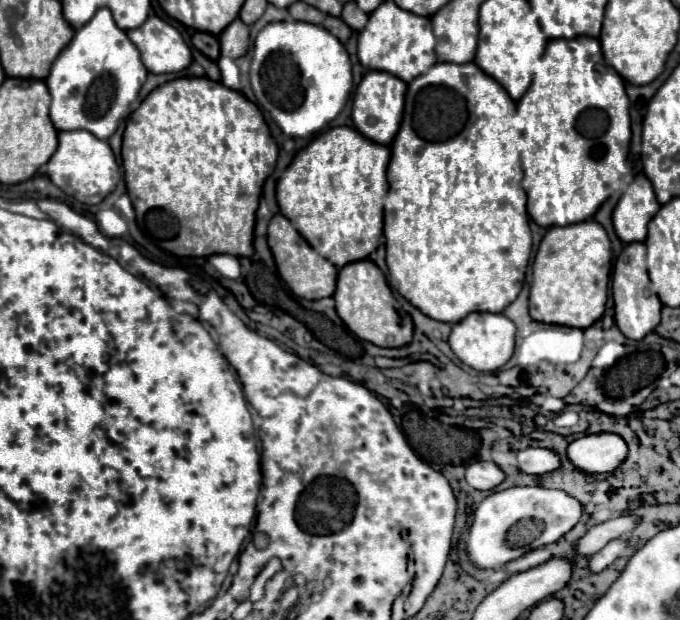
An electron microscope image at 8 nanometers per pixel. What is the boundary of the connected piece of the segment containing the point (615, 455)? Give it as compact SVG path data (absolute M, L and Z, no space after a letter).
M589 434L567 446L567 458L583 474L613 472L627 456L627 444L617 434Z

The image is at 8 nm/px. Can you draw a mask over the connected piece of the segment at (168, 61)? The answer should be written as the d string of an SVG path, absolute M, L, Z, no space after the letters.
M159 16L147 18L141 28L129 30L127 36L141 52L141 60L151 74L181 72L191 64L191 50L181 34Z

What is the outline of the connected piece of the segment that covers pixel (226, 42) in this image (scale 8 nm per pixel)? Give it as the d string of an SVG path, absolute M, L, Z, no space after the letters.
M239 18L233 20L233 24L229 24L225 32L221 32L219 42L221 42L221 56L233 60L245 56L249 50L249 26L243 24Z

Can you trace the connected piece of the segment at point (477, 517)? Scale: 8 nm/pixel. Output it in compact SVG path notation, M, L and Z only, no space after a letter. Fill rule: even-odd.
M515 486L515 488L495 492L487 496L473 512L473 522L469 526L467 542L465 542L465 552L469 556L469 562L481 570L499 568L511 560L521 558L529 550L541 548L545 544L553 544L559 538L563 538L579 522L581 510L583 508L579 500L565 494L563 490L549 490L541 486L521 486L521 488ZM519 520L527 520L527 524L533 526L531 528L533 538L529 544L525 542L525 546L515 548L515 546L509 546L505 538L507 538L507 530Z

